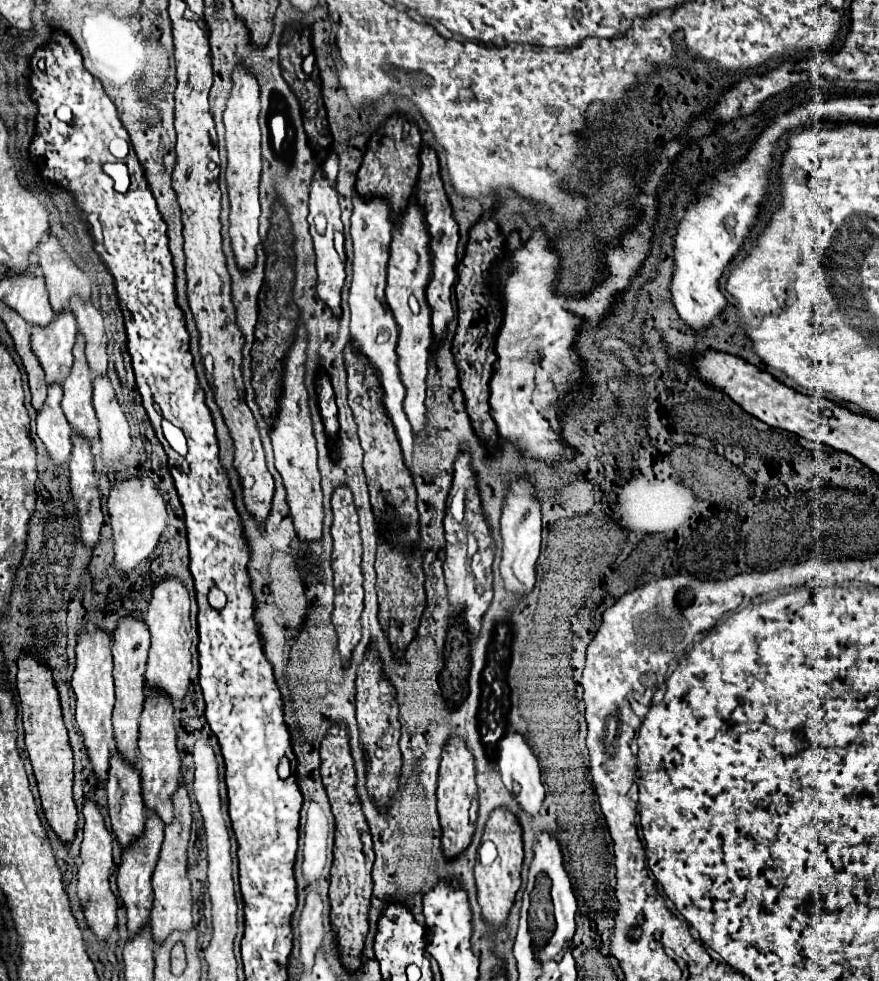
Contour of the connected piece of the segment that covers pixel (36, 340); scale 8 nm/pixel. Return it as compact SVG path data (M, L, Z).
M65 307L47 327L31 327L33 353L41 361L47 383L63 383L73 365L73 343L77 335L77 321L69 307Z

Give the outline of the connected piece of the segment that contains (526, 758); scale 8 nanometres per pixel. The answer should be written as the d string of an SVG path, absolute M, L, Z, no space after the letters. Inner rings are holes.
M509 729L499 741L499 769L505 787L513 793L515 801L529 813L537 815L545 791L539 773L539 761L525 735Z

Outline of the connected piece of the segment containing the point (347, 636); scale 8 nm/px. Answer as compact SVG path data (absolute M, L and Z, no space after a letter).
M339 485L333 491L333 525L331 525L331 537L333 537L332 569L335 571L335 611L333 611L333 623L339 635L339 653L343 657L343 663L347 665L351 659L353 647L361 639L361 611L363 611L363 573L361 573L361 535L359 535L359 523L357 523L357 507L353 503L353 495L347 485Z

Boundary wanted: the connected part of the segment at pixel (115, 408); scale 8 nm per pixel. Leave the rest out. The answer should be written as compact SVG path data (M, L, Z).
M97 375L93 379L93 405L101 425L101 441L103 441L103 461L113 465L121 457L129 453L131 435L127 417L117 403L115 389L107 375Z

